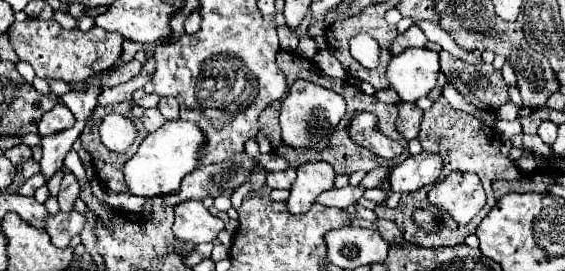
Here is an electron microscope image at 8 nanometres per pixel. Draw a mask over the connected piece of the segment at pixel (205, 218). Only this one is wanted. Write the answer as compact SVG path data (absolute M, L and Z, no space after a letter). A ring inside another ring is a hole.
M187 200L175 206L175 224L173 234L181 242L189 242L193 246L203 242L213 242L217 234L223 230L223 220L213 216L203 202Z

